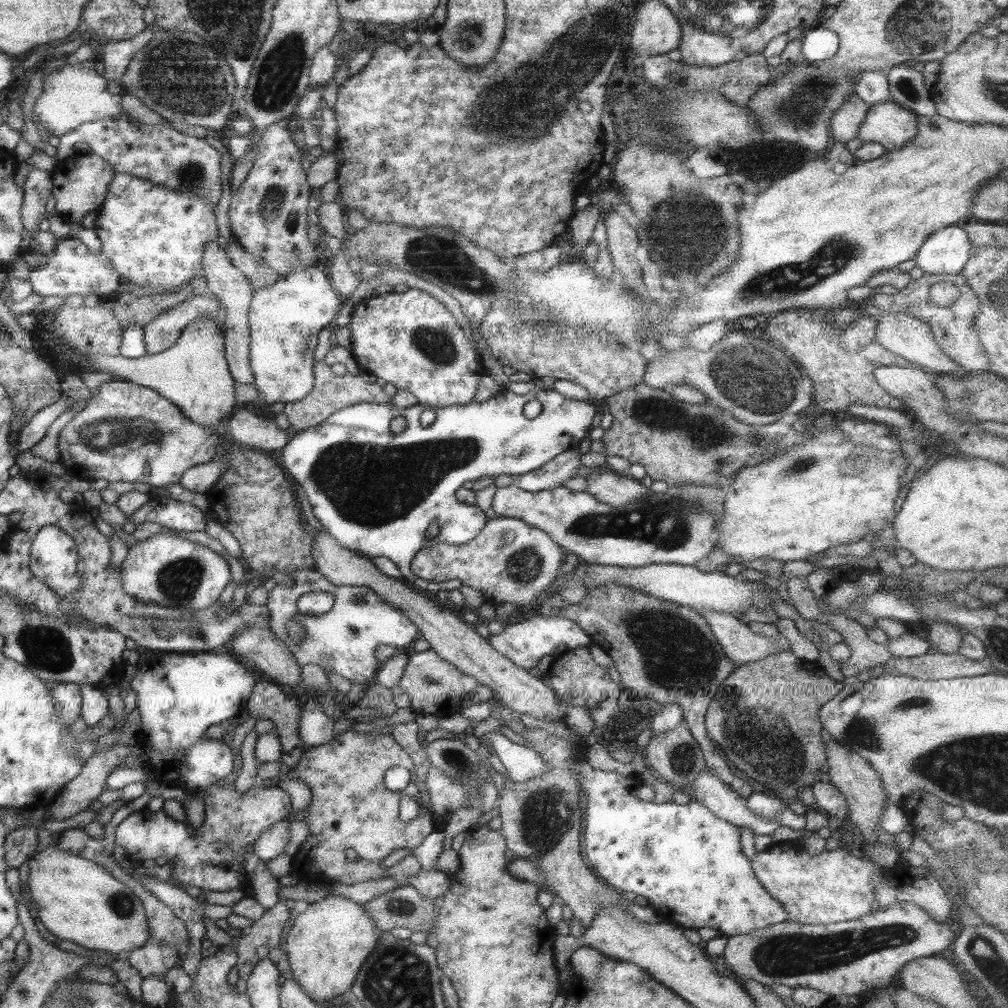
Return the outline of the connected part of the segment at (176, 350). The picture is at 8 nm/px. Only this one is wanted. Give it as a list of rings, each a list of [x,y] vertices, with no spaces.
[[[199,316],[183,327],[179,338],[169,348],[139,358],[105,354],[81,356],[60,343],[50,345],[49,348],[52,358],[69,361],[71,367],[77,367],[78,372],[109,372],[111,376],[121,377],[121,380],[159,393],[159,396],[174,404],[191,422],[199,426],[215,426],[221,429],[223,421],[238,407],[234,398],[234,380],[224,357],[223,335],[223,327],[215,320]]]

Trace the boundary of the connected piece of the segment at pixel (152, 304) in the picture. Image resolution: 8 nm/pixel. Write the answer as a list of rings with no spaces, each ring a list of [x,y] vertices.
[[[188,283],[177,292],[143,295],[142,297],[135,297],[131,293],[121,293],[116,295],[111,311],[115,319],[119,321],[121,330],[125,329],[129,323],[137,323],[143,328],[143,325],[153,321],[159,313],[191,296],[191,285]]]

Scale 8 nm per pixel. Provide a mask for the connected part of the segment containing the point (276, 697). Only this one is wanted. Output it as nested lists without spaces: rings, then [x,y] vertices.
[[[260,681],[254,684],[244,707],[249,718],[267,718],[273,722],[273,731],[280,742],[279,762],[293,769],[306,750],[297,729],[299,707],[296,699],[287,698],[273,683]]]

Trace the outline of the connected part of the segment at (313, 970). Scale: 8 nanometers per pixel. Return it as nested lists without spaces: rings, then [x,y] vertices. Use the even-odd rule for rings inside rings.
[[[328,896],[307,905],[306,910],[286,928],[282,937],[286,953],[279,960],[288,960],[293,980],[311,1001],[328,1004],[342,992],[350,990],[359,966],[375,948],[379,936],[363,904],[342,896]]]

